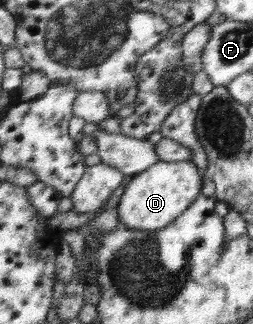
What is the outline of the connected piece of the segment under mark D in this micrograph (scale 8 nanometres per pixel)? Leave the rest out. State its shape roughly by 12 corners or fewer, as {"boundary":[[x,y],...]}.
{"boundary":[[158,161],[133,175],[120,224],[160,230],[202,192],[193,161]]}

